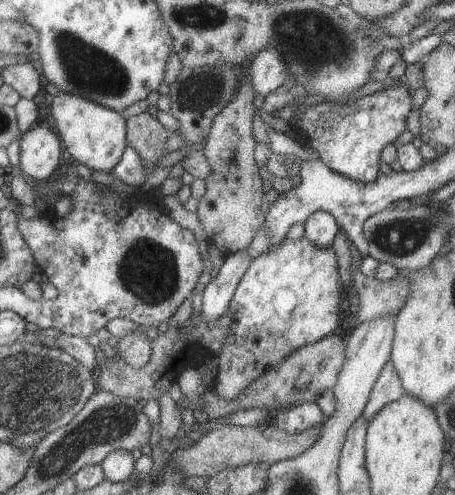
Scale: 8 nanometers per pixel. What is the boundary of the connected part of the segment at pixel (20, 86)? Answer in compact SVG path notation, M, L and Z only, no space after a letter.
M32 62L7 66L1 73L3 82L12 86L21 98L35 100L37 92L42 88L42 78Z

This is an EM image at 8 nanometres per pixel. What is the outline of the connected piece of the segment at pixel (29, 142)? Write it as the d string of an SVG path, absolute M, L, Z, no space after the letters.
M37 123L32 130L22 134L19 141L19 173L39 183L56 172L62 144L54 132Z

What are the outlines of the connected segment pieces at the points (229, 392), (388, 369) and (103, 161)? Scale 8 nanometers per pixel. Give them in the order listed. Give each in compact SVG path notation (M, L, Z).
M286 237L285 241L269 249L250 264L229 303L231 326L225 346L218 355L218 373L210 386L219 399L233 400L238 397L256 378L281 362L290 352L333 335L339 325L343 284L333 246L318 247L305 237L296 241Z
M389 359L382 368L378 381L374 384L368 405L362 415L370 422L386 404L399 400L404 394L407 393L404 391L392 360Z
M60 91L52 100L50 110L52 111L52 118L56 121L56 128L58 128L60 140L64 142L64 146L66 146L66 150L68 150L68 154L70 154L73 160L85 164L92 171L102 170L108 173L113 170L118 162L120 162L128 144L127 120L125 120L118 111L94 102L89 98L62 91Z

